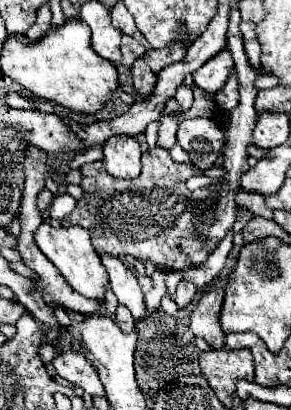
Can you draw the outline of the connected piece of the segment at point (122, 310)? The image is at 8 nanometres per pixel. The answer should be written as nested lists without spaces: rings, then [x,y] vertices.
[[[119,305],[119,307],[117,307],[115,321],[117,321],[117,325],[121,327],[121,331],[125,331],[125,333],[133,331],[133,327],[135,327],[135,319],[133,319],[131,311],[129,311],[125,305]]]

